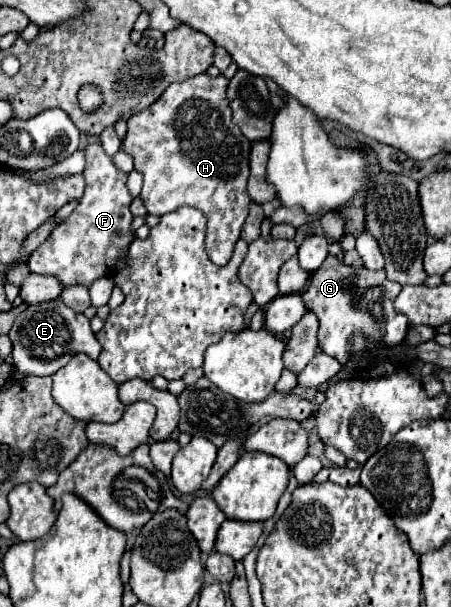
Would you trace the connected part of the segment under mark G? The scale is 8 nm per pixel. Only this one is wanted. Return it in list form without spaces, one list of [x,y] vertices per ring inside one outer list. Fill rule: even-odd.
[[[328,256],[324,260],[324,264],[316,272],[310,274],[308,286],[302,292],[304,306],[310,312],[314,312],[318,316],[318,322],[320,322],[320,328],[318,328],[320,350],[326,352],[328,356],[336,358],[338,362],[346,364],[350,360],[350,338],[356,332],[362,332],[376,346],[400,344],[406,338],[406,332],[408,332],[408,318],[398,314],[392,306],[392,302],[394,302],[394,298],[398,296],[400,290],[402,290],[400,284],[388,282],[384,270],[378,270],[378,272],[370,272],[366,268],[356,270],[356,268],[346,266],[338,258]],[[370,286],[380,286],[382,288],[382,312],[380,312],[380,316],[374,316],[366,310],[358,310],[352,304],[358,298],[358,294],[362,294],[362,290],[366,290]]]

